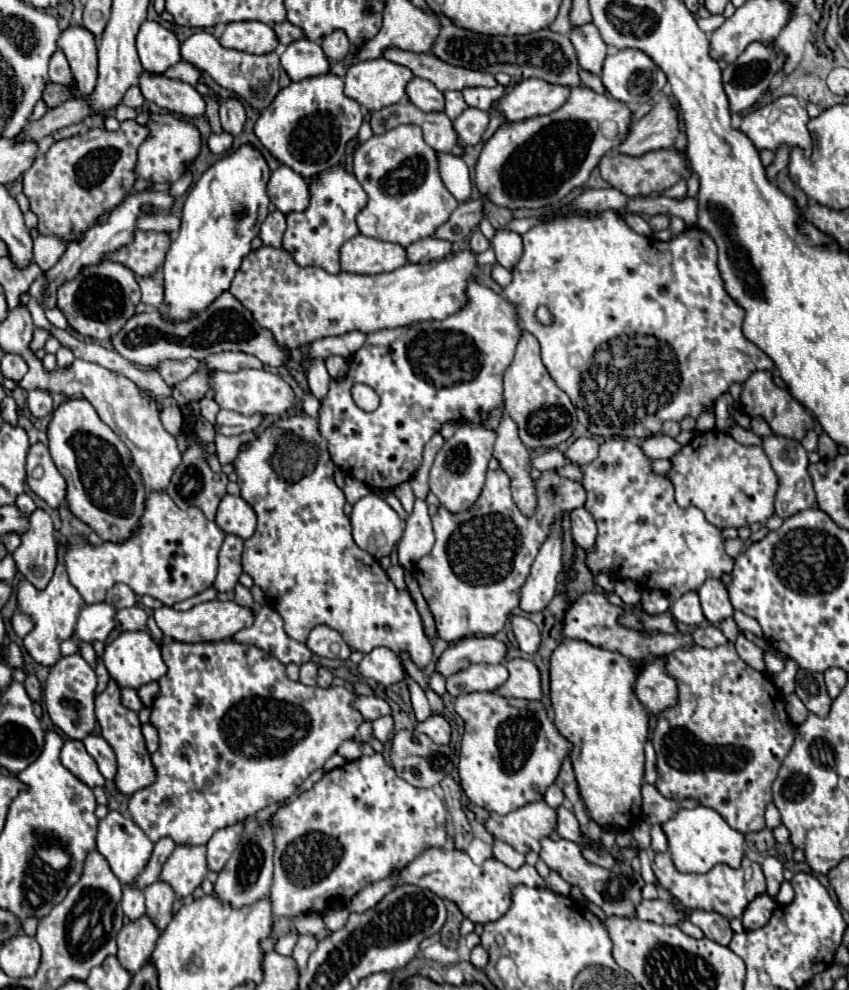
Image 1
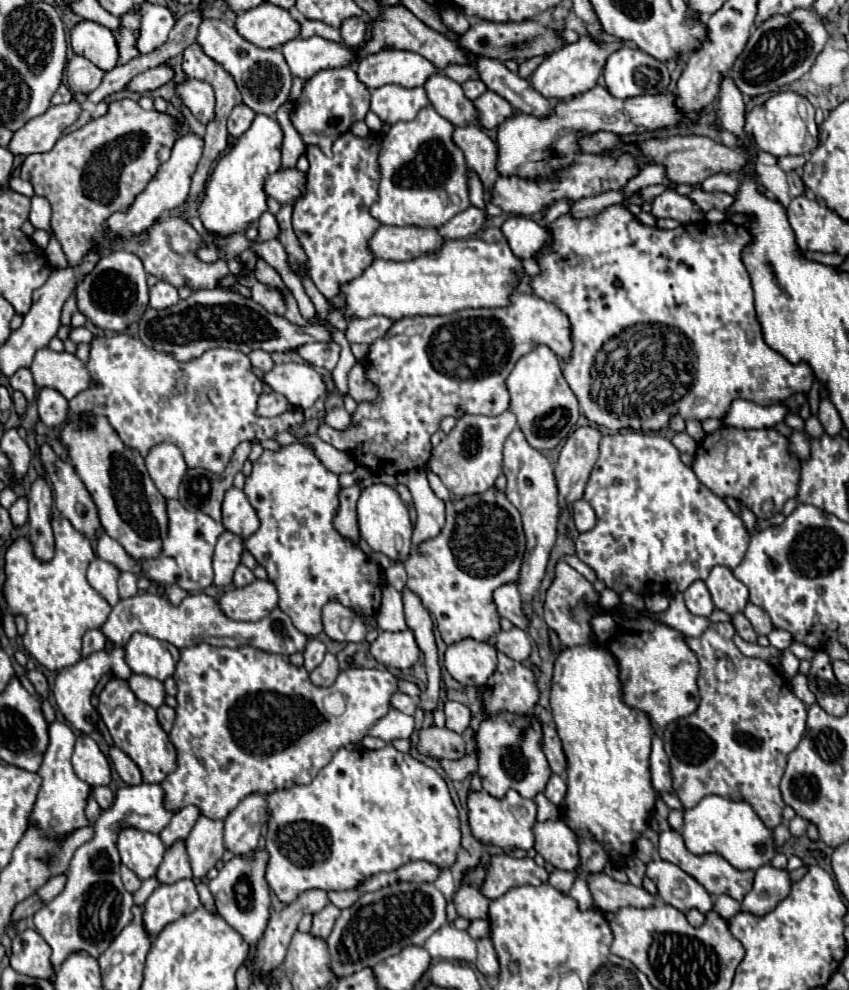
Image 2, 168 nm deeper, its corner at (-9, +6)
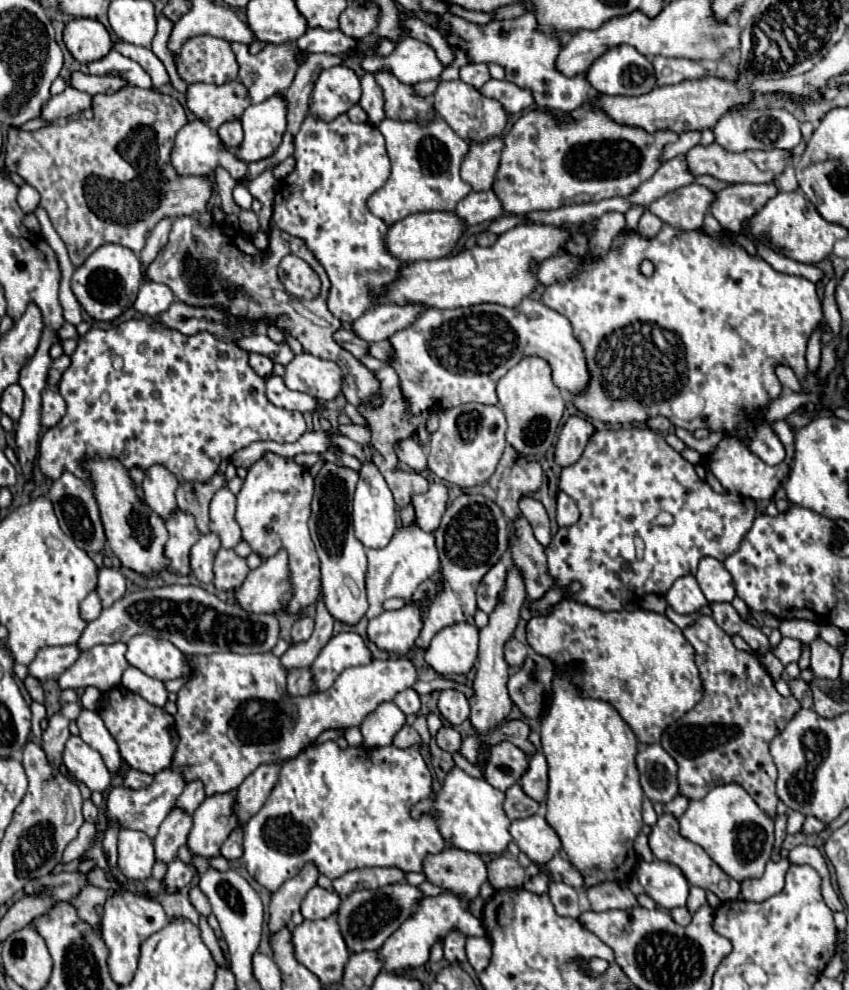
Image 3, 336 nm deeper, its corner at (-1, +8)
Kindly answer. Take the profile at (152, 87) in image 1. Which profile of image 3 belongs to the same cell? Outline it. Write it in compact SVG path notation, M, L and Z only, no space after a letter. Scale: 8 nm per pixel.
M234 79L224 85L194 83L186 91L186 103L198 119L206 121L210 129L216 131L222 123L240 119L252 99L244 83Z

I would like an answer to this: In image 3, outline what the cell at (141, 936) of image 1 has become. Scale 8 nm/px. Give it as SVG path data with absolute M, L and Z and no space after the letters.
M174 859L168 863L168 873L164 877L164 885L168 891L174 891L178 887L190 884L195 875L196 867L192 863L184 863L180 859Z

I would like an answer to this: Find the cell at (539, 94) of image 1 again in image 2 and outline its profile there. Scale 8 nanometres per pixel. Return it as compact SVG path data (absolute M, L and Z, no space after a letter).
M584 35L584 37L580 37L578 43L566 45L562 51L556 51L550 59L544 59L528 81L530 81L532 89L536 89L546 99L570 99L596 85L596 79L602 73L602 67L606 65L608 55L618 47L622 47L622 45L618 45L618 43L600 43L598 45L588 35Z

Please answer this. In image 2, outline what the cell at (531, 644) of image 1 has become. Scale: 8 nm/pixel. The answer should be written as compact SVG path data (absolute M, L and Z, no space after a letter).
M508 583L506 587L498 587L498 591L494 591L494 601L496 601L498 613L502 617L510 619L516 627L528 631L530 619L522 611L522 597L514 583Z

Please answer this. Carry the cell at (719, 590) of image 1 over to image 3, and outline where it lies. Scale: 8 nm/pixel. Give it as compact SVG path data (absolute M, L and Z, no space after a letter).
M702 557L696 571L696 581L710 603L730 603L736 597L730 573L714 557Z

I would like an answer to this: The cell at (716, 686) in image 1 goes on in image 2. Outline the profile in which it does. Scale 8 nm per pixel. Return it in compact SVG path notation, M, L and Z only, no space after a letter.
M712 623L700 637L686 637L686 645L696 653L700 663L700 705L692 715L672 721L662 735L664 749L670 759L672 787L680 797L684 809L694 807L706 795L720 795L732 801L746 801L748 805L752 805L762 823L774 829L782 823L784 809L778 785L784 775L788 755L794 751L794 747L798 747L804 735L806 705L788 689L786 681L780 673L776 673L772 665L768 665L764 659L744 657L734 645L732 637L732 623Z

